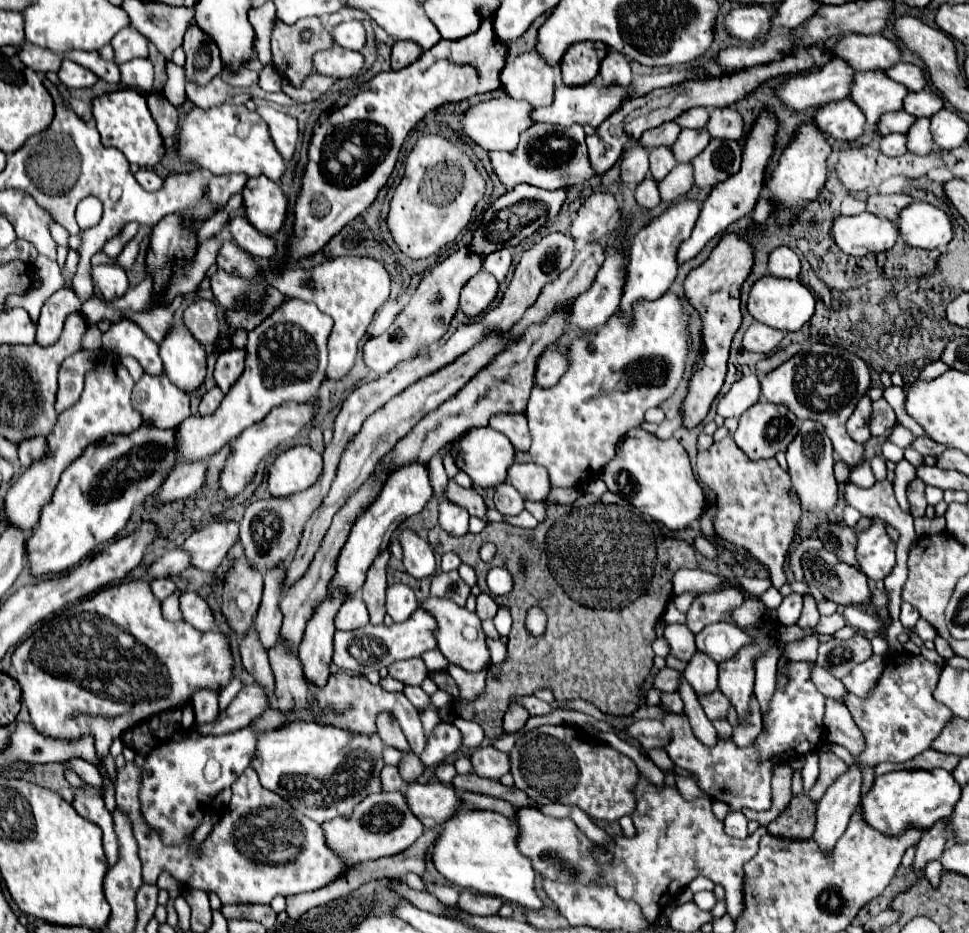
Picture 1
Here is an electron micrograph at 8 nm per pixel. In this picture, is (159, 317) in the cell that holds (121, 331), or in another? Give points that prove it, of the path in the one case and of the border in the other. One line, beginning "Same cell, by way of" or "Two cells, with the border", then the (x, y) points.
Two cells, with the border (126, 318), (137, 322), (140, 328), (159, 345)

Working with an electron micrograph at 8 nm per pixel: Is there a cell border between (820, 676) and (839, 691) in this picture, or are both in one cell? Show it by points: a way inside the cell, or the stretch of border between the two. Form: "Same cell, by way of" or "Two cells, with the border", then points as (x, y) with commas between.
Same cell, by way of (830, 681)

